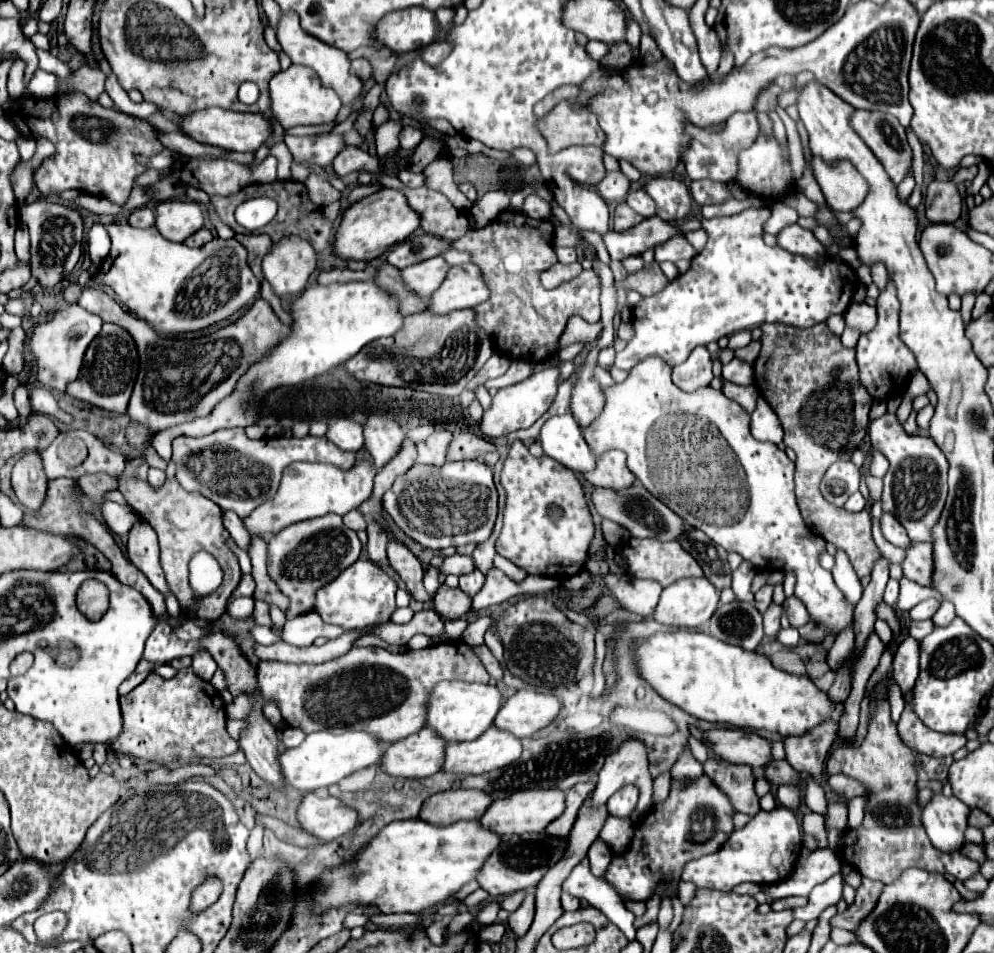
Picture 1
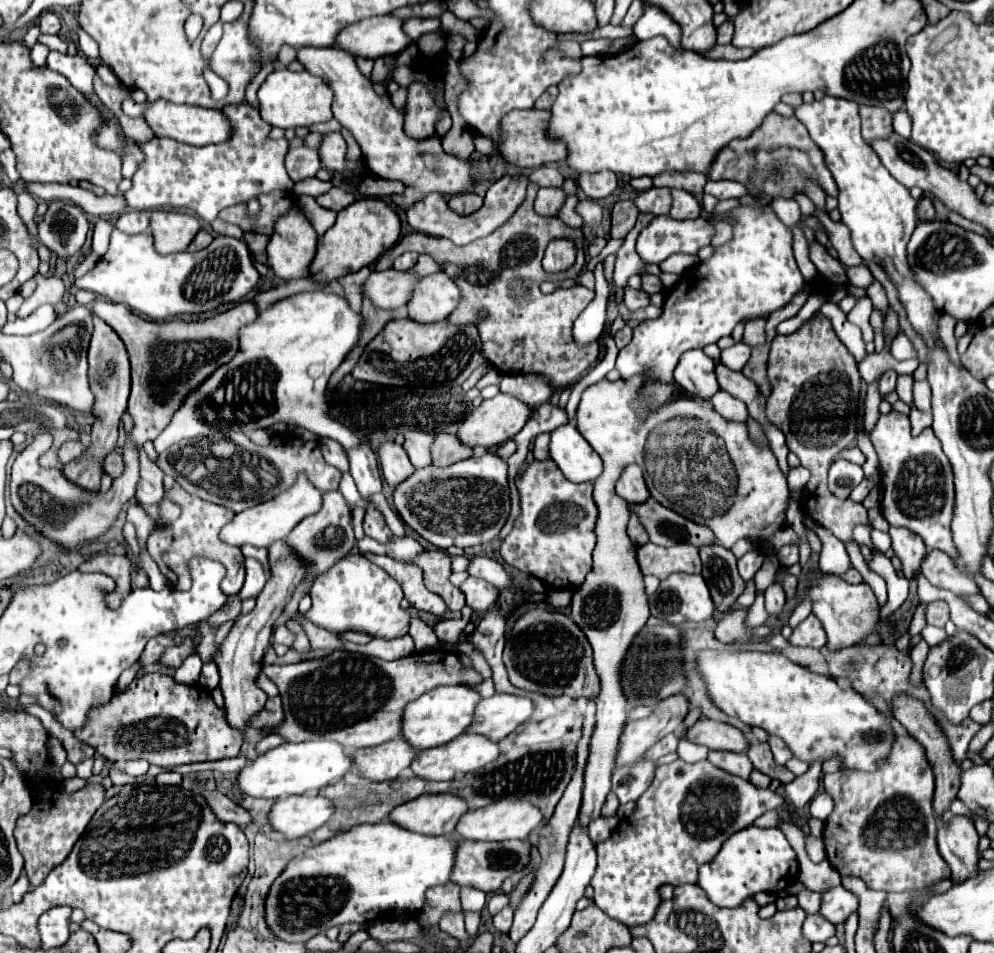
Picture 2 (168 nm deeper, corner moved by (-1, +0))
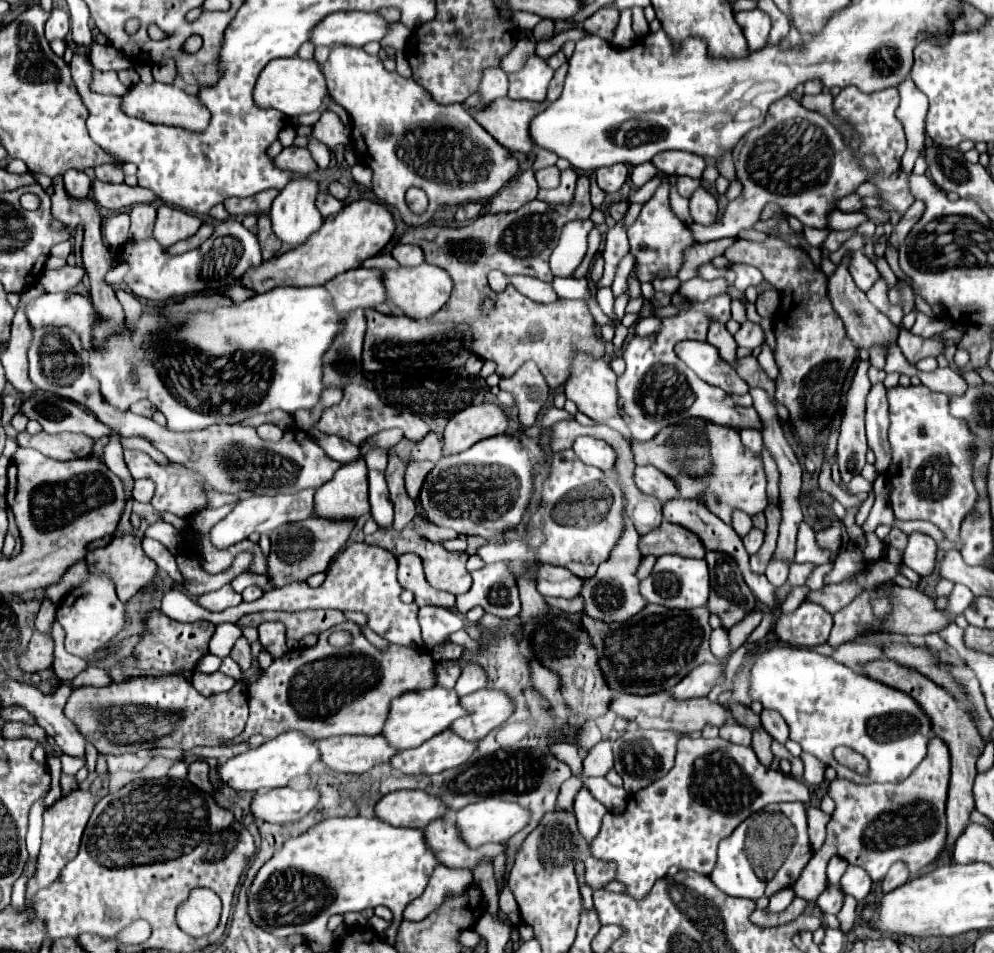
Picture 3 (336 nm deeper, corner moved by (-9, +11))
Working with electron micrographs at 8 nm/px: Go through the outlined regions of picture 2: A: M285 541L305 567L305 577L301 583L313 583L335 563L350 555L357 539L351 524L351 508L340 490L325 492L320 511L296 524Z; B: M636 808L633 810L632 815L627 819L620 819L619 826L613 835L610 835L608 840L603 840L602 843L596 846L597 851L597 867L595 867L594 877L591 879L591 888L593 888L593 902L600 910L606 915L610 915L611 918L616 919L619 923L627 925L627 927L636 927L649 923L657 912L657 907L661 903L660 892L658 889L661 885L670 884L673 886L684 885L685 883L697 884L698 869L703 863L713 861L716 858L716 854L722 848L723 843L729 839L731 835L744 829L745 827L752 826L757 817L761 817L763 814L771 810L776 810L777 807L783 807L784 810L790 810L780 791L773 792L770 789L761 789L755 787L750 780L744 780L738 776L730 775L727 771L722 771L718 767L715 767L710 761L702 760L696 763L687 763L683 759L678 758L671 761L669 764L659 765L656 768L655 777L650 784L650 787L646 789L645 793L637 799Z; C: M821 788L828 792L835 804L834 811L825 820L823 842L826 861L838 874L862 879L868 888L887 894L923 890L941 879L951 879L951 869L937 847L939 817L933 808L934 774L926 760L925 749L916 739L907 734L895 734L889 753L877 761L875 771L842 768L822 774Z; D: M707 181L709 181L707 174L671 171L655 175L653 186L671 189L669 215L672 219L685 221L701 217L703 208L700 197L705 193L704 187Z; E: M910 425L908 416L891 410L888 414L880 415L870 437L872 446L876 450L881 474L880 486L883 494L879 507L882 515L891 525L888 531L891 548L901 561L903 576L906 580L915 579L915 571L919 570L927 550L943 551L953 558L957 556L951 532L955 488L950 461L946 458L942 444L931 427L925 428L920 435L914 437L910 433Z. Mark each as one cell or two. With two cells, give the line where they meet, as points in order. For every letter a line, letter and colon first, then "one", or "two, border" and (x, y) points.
A: one
B: one
C: one
D: two, border (671, 189), (687, 190), (699, 198)
E: two, border (891, 526), (905, 526), (909, 528), (922, 540), (927, 549)

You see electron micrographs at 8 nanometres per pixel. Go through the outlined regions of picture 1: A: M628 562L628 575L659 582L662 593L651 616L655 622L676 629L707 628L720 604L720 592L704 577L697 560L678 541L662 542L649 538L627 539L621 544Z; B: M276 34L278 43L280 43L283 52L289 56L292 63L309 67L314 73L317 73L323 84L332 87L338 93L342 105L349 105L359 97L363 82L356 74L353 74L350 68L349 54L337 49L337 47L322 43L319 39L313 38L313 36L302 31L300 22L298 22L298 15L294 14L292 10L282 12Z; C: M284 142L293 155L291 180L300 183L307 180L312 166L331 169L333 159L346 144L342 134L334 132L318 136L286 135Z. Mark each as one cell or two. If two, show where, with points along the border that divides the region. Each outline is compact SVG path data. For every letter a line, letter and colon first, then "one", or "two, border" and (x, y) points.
A: two, border (703, 577), (679, 578), (662, 588)
B: one
C: one

